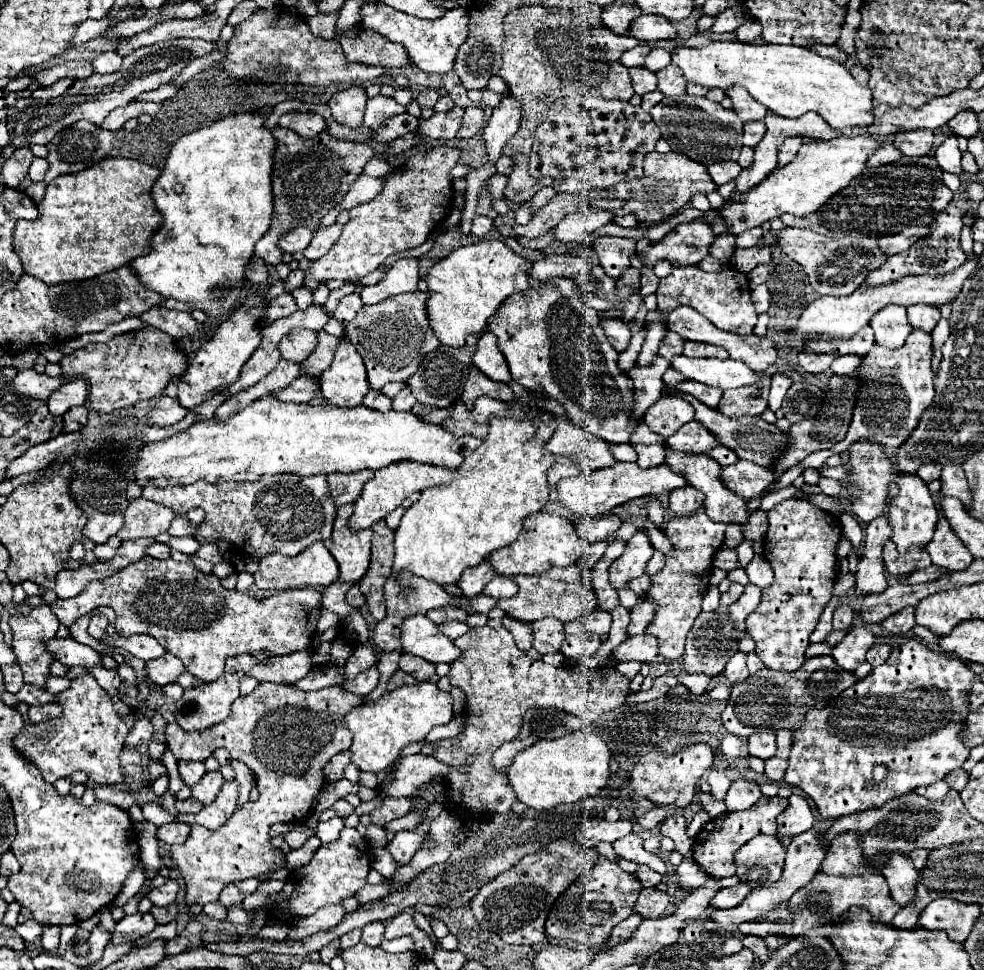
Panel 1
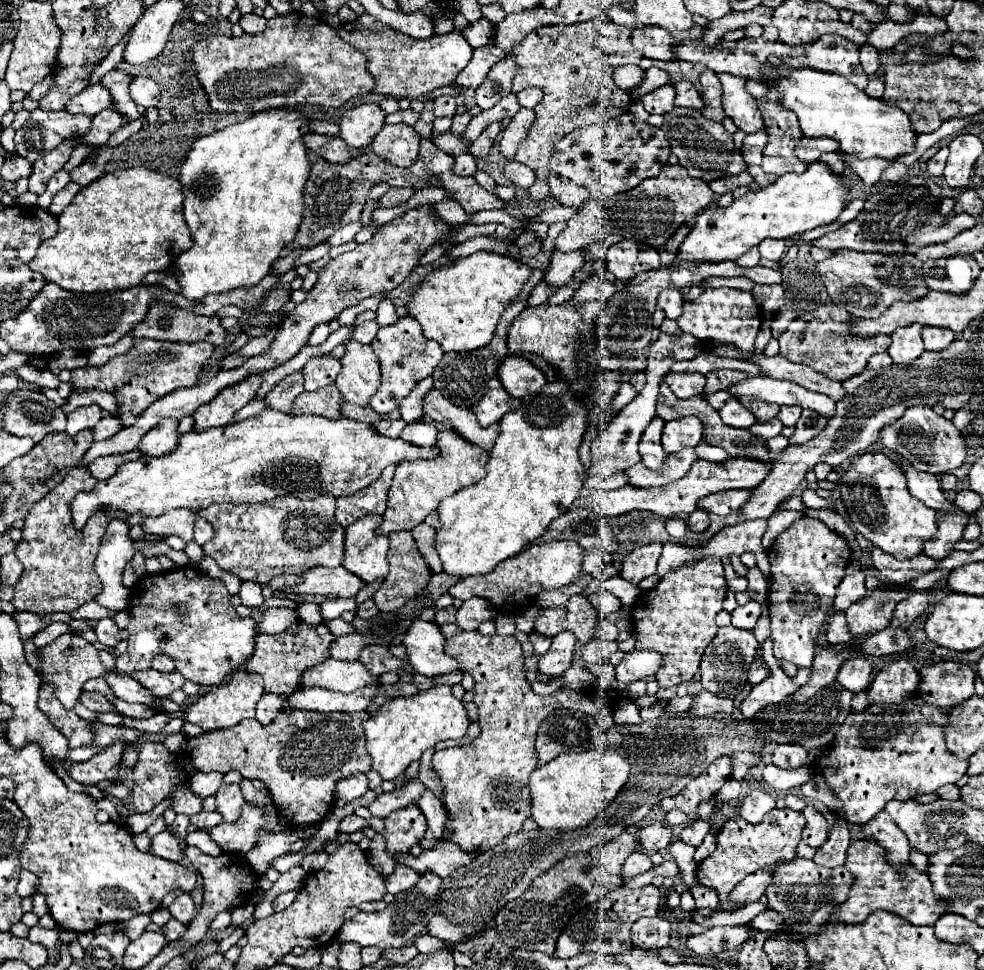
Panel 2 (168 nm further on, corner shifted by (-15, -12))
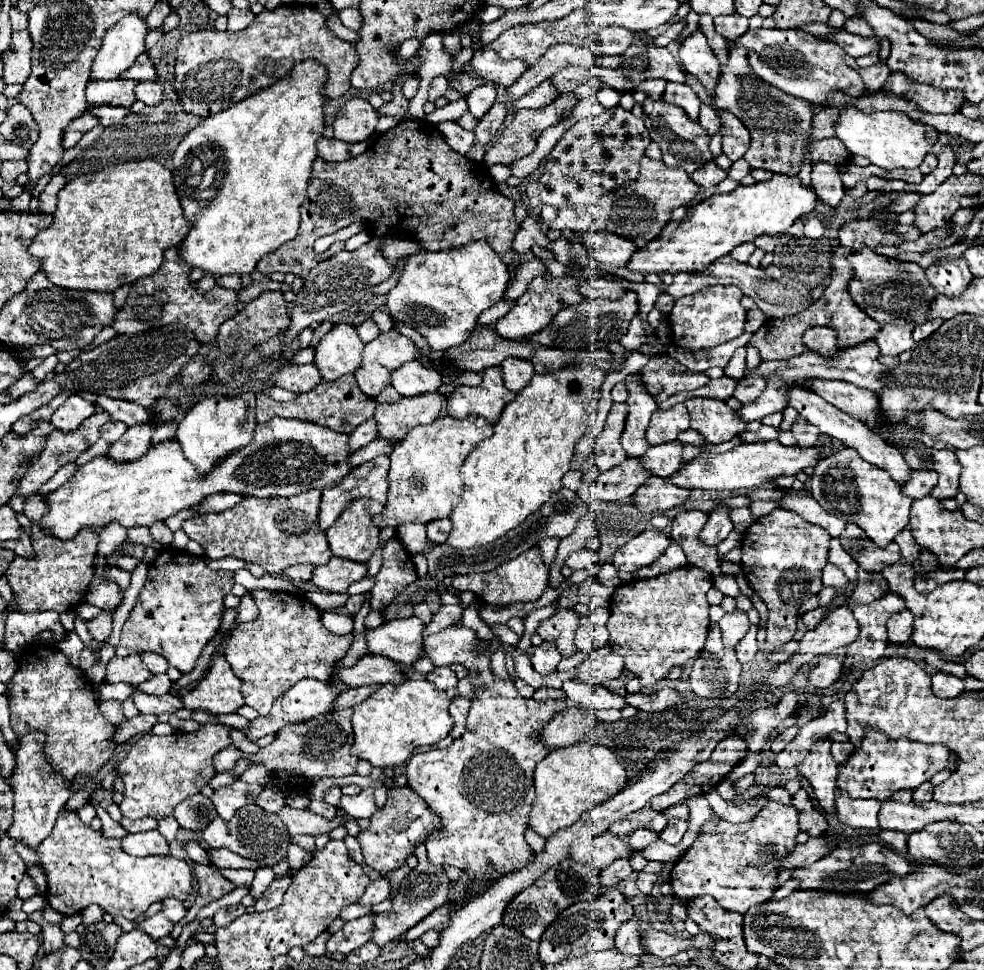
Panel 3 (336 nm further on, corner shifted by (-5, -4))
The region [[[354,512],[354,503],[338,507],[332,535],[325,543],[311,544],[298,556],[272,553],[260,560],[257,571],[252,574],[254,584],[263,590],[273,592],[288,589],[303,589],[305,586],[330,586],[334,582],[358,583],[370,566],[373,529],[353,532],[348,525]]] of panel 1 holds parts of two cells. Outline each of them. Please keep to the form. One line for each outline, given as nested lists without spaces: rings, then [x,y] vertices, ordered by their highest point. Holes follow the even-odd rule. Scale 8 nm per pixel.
[[[354,503],[338,507],[332,535],[325,546],[339,565],[338,582],[358,583],[370,566],[373,529],[353,532],[348,525]]]
[[[323,542],[311,544],[298,556],[285,556],[281,553],[272,553],[260,560],[257,571],[252,574],[254,584],[263,590],[273,592],[288,589],[303,589],[305,586],[330,586],[339,580],[339,565]]]

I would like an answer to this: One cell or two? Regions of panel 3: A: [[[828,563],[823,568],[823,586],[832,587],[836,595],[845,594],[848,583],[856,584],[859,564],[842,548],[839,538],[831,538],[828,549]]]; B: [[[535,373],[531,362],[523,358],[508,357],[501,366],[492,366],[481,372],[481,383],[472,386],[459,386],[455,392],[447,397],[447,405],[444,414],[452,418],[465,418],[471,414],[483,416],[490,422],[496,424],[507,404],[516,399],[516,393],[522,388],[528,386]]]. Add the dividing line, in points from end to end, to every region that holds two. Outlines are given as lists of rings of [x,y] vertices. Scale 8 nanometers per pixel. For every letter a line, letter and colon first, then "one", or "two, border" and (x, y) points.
A: two, border (828, 563), (836, 566), (849, 581)
B: two, border (501, 366), (503, 383), (515, 393)

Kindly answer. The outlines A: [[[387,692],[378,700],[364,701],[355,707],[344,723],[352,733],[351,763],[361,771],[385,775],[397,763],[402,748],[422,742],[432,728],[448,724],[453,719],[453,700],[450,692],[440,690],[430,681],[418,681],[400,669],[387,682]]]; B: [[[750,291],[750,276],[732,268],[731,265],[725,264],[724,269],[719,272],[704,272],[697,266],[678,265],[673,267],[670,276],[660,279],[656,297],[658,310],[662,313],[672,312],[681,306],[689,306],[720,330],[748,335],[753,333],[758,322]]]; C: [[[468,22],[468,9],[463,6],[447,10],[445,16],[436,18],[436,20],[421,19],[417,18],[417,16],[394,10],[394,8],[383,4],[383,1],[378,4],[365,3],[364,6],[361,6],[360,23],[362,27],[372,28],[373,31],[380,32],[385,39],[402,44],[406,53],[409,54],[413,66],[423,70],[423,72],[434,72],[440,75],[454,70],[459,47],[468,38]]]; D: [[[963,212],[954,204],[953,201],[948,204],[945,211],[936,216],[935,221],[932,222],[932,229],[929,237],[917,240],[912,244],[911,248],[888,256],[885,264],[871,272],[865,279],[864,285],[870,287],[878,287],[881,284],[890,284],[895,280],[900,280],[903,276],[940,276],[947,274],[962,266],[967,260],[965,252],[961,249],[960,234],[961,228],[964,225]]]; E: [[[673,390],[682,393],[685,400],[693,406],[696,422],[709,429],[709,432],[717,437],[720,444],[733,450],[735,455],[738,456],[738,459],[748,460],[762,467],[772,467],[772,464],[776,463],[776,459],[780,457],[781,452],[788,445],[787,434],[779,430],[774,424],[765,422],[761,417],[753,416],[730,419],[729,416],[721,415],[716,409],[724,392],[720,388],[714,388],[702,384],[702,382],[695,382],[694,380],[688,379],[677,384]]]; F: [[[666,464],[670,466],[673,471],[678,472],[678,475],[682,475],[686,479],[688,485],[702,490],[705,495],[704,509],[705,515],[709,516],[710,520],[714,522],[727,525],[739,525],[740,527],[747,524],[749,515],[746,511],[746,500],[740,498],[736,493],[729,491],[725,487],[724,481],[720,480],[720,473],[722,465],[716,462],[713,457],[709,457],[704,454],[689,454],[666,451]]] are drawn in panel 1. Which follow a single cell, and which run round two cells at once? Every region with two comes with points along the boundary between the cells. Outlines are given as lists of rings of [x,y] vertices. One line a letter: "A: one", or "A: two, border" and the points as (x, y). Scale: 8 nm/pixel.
A: two, border (418, 681), (402, 685), (387, 691)
B: one
C: one
D: one
E: two, border (683, 396), (685, 394), (693, 395), (709, 407), (715, 409)
F: one

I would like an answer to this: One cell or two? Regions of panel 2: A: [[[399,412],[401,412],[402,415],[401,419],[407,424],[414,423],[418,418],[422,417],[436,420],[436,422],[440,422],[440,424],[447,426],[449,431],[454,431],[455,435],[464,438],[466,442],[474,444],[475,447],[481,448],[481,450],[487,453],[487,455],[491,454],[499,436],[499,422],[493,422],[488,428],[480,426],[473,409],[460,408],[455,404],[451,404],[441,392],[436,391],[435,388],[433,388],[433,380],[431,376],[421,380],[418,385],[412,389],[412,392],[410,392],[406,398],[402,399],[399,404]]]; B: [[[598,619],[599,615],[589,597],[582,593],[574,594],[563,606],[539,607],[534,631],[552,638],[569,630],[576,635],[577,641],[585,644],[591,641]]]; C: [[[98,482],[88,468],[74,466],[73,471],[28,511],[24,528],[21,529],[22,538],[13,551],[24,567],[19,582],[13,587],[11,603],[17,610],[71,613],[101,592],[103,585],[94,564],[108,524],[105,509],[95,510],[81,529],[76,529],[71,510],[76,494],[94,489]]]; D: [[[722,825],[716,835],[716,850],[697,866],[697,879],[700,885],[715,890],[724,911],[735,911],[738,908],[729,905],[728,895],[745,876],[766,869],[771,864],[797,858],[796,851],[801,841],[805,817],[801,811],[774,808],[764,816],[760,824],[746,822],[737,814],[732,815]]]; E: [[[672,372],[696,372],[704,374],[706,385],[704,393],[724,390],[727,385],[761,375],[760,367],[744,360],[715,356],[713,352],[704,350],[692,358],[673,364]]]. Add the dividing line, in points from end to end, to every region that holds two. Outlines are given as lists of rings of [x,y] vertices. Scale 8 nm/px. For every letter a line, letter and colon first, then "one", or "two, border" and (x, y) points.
A: two, border (432, 386), (422, 399), (422, 409), (425, 416)
B: one
C: one
D: one
E: two, border (705, 375), (710, 370), (731, 368), (740, 369), (747, 376)

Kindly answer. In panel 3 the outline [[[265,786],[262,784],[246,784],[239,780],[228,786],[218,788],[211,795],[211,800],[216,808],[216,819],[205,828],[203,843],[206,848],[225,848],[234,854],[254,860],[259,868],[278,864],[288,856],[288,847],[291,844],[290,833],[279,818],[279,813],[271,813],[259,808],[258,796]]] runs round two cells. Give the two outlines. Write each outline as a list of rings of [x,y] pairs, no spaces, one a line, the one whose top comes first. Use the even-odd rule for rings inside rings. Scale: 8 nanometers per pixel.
[[[239,779],[233,784],[218,788],[211,795],[217,817],[230,821],[237,810],[257,805],[258,796],[264,788],[265,786],[260,783],[246,784],[246,782]]]
[[[258,805],[244,807],[237,810],[237,813],[230,821],[216,817],[216,819],[205,828],[203,834],[203,843],[206,848],[225,848],[231,850],[234,854],[254,860],[259,868],[278,864],[288,856],[288,847],[291,844],[290,833],[287,827],[279,818],[279,813],[271,813],[259,808]]]

